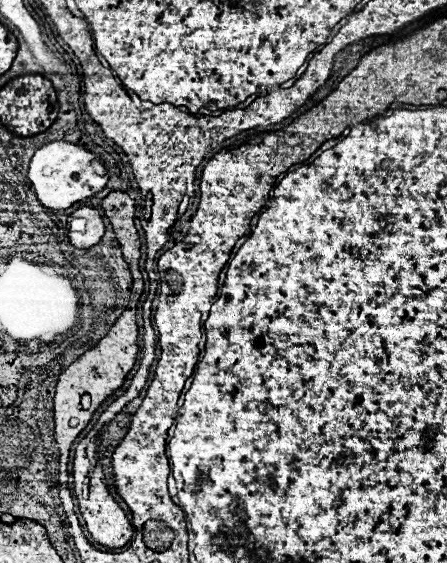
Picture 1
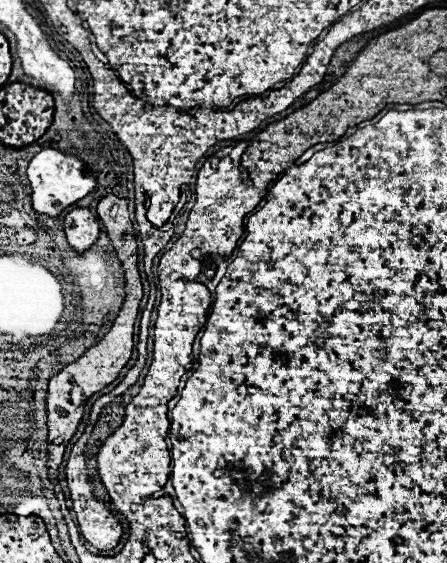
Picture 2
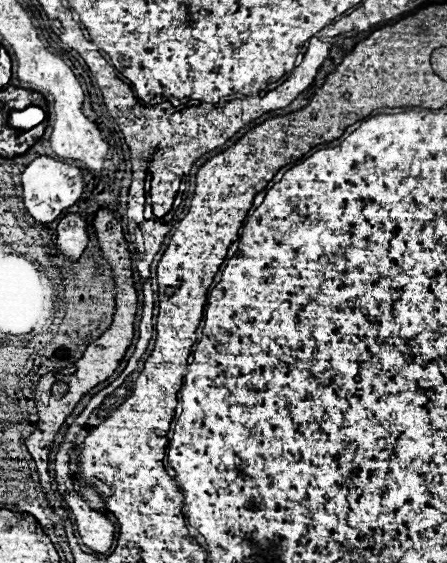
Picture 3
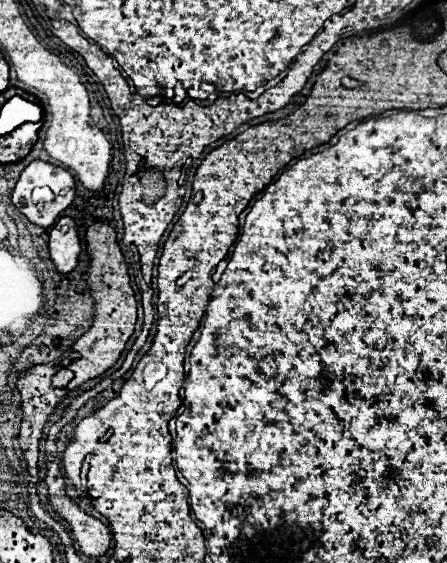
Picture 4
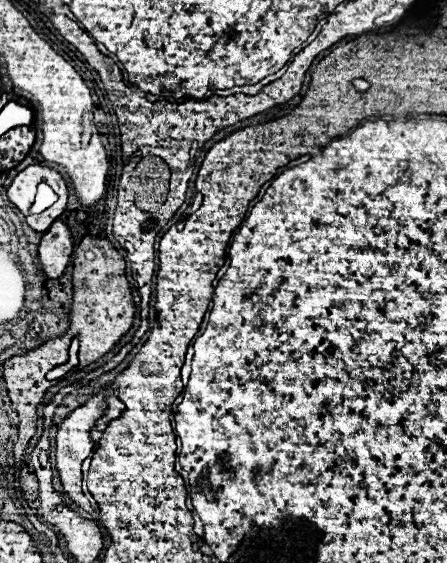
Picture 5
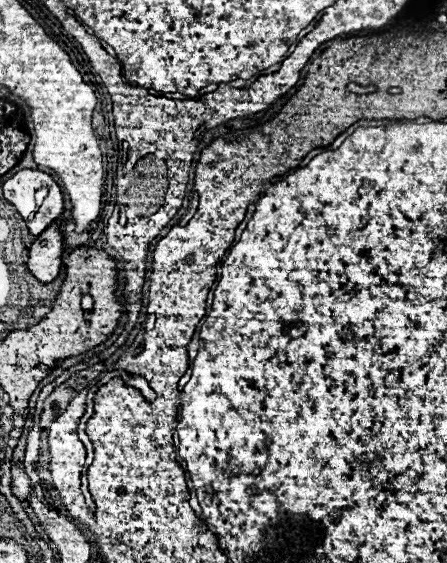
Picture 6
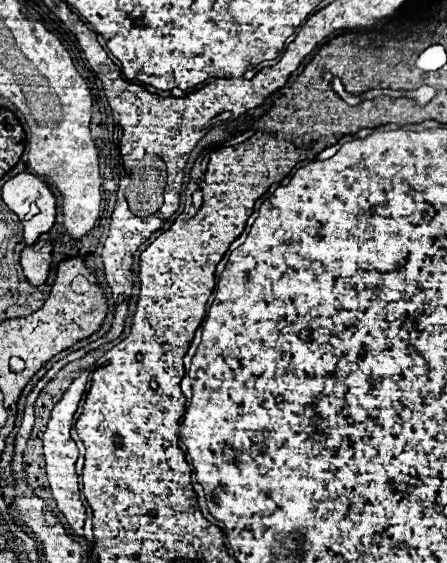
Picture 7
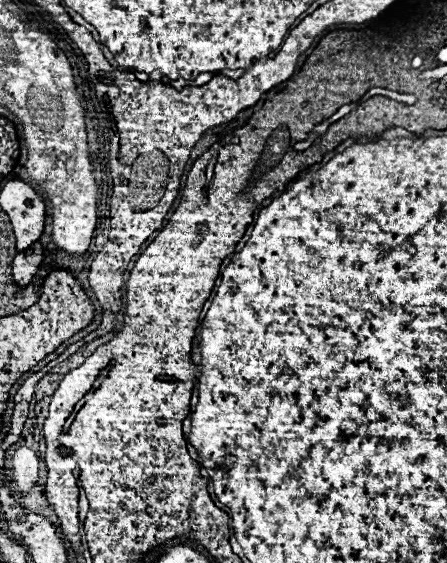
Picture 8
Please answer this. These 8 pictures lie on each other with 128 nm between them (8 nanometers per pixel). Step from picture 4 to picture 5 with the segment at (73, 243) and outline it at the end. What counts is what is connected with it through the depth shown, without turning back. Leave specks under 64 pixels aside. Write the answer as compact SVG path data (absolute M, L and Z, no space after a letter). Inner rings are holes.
M56 220L42 236L38 244L38 262L46 278L60 278L66 270L72 254L72 238L70 230L64 222Z

